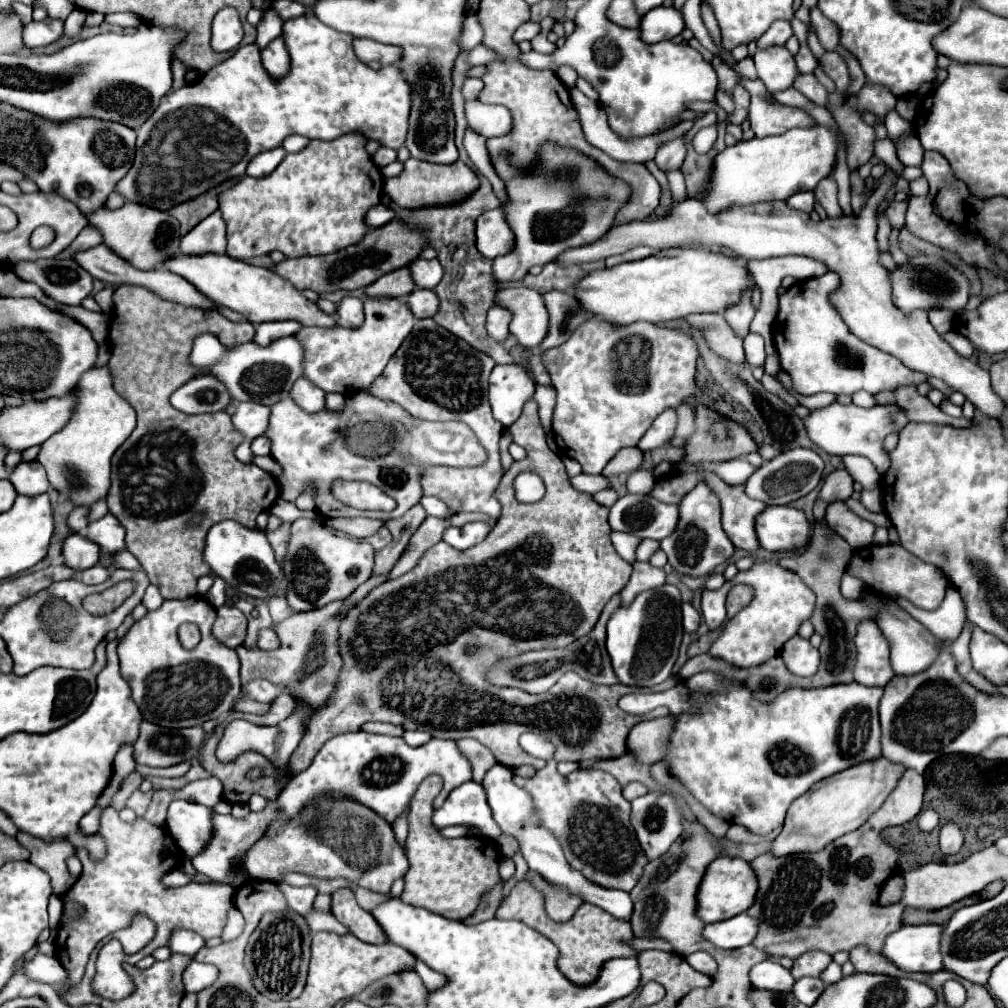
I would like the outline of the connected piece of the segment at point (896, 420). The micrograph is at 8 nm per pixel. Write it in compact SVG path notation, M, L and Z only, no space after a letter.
M832 403L824 409L816 409L810 411L810 415L806 417L806 431L808 437L826 453L830 455L864 455L868 457L874 467L878 469L880 475L884 475L884 471L888 469L888 453L882 449L882 441L886 435L890 433L898 433L900 429L904 429L904 425L908 423L906 413L894 403L894 405L874 405L870 409L858 407L854 403L850 405L840 405L840 403Z

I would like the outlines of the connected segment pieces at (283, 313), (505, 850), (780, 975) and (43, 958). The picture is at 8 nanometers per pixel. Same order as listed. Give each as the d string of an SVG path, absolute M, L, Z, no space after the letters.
M176 255L168 259L164 267L190 281L198 291L202 291L218 305L224 305L244 315L252 325L258 325L262 321L298 321L302 325L314 325L314 327L338 325L332 315L324 313L316 303L308 301L286 279L280 279L270 269L254 267L246 261L232 259L228 255Z
M500 833L496 839L494 839L500 847L500 853L504 857L512 857L514 851L518 851L518 839L512 837L512 835L506 835L506 833Z
M772 959L754 965L750 969L750 981L758 989L770 989L776 993L790 993L794 985L794 977L790 975L790 971Z
M42 953L34 955L34 959L24 965L24 973L32 981L50 983L50 985L60 985L66 979L66 971L60 965L60 961L56 957L48 957Z

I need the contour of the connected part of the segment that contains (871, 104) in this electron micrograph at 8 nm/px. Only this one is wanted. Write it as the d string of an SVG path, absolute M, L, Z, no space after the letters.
M864 83L864 87L856 93L856 95L850 95L848 101L836 109L832 109L832 115L836 119L836 123L840 125L840 129L846 139L846 153L847 164L851 171L858 169L860 166L866 164L873 156L874 141L876 139L874 129L868 124L864 124L862 115L864 113L876 113L880 117L886 115L888 109L894 109L896 107L896 97L892 91L888 91L886 87L882 85L874 85L874 83Z

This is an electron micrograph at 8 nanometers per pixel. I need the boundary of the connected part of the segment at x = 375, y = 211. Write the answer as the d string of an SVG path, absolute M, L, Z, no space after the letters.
M378 203L378 205L370 207L368 213L364 215L364 223L368 227L382 227L390 219L394 219L394 211L388 205L384 205L384 203Z

